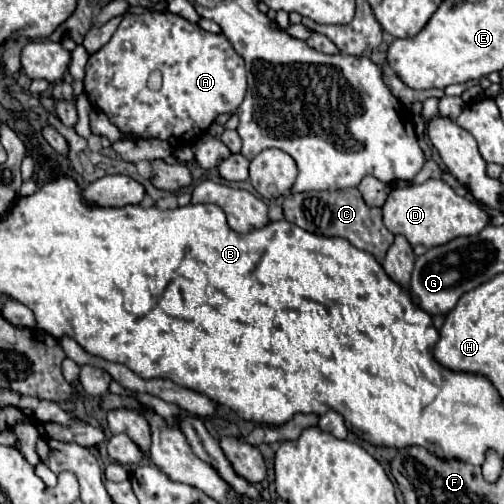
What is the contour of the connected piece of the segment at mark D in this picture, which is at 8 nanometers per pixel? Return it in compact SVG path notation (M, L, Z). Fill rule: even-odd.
M429 179L415 187L393 189L383 205L385 227L395 235L403 235L411 245L425 245L427 249L439 247L457 237L479 235L489 221L491 217L483 205L473 199L459 197L443 179Z

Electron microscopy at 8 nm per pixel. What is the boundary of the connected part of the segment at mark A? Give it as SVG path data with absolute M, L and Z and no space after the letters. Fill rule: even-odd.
M141 13L125 15L111 41L93 53L85 67L85 93L89 101L105 111L109 121L127 137L167 141L173 149L199 139L221 113L235 113L247 91L245 61L233 49L225 35L213 35L199 25L173 13ZM151 71L161 71L163 85L159 91L147 87Z

